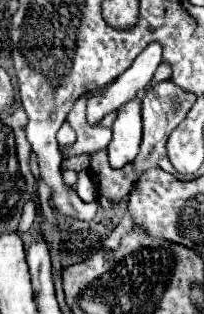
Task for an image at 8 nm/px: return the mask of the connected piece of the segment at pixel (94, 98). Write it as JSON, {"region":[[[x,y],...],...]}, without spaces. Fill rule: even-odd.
{"region":[[[153,43],[145,51],[139,53],[139,57],[133,61],[133,65],[117,77],[117,81],[109,83],[101,91],[93,93],[87,101],[87,121],[89,125],[97,125],[107,113],[117,111],[127,101],[135,99],[141,89],[147,87],[147,83],[153,79],[153,73],[161,65],[163,49],[161,45]]]}

